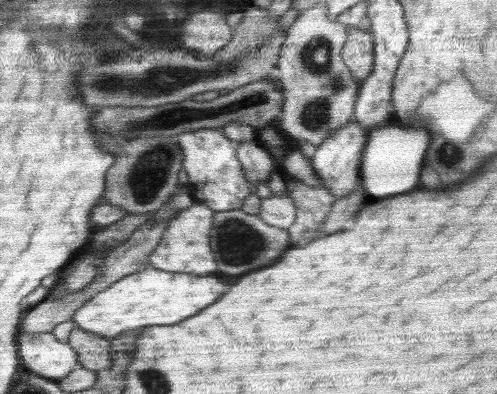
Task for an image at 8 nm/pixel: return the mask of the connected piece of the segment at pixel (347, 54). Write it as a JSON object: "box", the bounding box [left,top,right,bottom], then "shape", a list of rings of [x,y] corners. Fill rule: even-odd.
{"box":[341,28,374,80],"shape":[[[348,28],[341,54],[345,65],[355,75],[355,79],[365,80],[374,66],[373,35],[361,29]]]}

